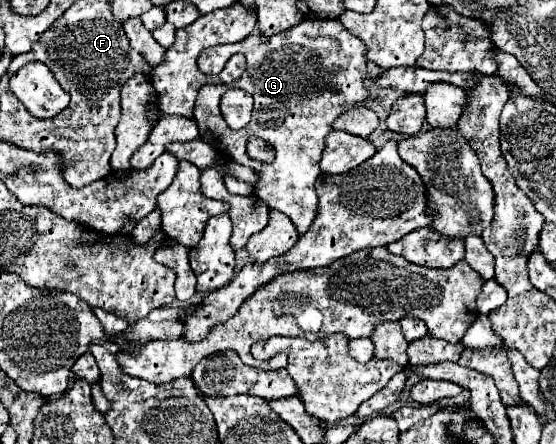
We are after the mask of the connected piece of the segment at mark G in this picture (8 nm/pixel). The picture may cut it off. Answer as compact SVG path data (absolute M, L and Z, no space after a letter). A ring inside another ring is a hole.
M303 20L299 26L293 26L291 30L279 32L275 36L247 36L241 42L227 44L227 46L215 46L199 56L199 68L201 70L223 70L225 62L237 54L243 52L247 58L247 70L245 74L231 86L227 84L207 84L199 90L195 100L195 122L201 132L201 140L207 142L211 148L219 150L219 154L235 158L239 164L253 168L261 174L259 186L255 186L257 198L261 198L269 208L277 208L283 214L287 214L293 224L297 226L299 234L307 232L307 228L313 222L315 210L317 210L317 194L315 194L315 180L321 174L319 160L325 146L325 136L331 132L331 126L335 118L339 118L343 112L353 110L355 106L361 106L369 100L371 92L371 78L367 76L367 46L353 36L349 30L345 30L337 20ZM229 88L245 88L255 98L253 108L253 120L243 130L231 130L219 110L219 100ZM249 138L261 138L269 146L275 148L275 158L269 164L257 162L249 158L247 154L247 142Z

